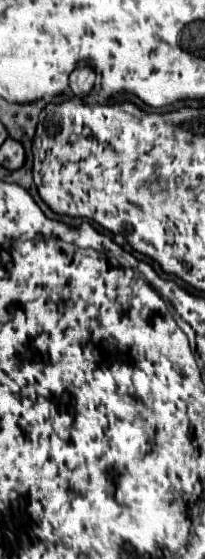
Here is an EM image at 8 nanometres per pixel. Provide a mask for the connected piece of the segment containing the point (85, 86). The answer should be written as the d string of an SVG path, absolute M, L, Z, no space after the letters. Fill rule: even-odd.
M88 66L76 68L70 74L70 88L74 90L74 94L90 92L92 90L92 84L94 84L94 78L96 78L96 74L92 72L92 68L88 68Z

